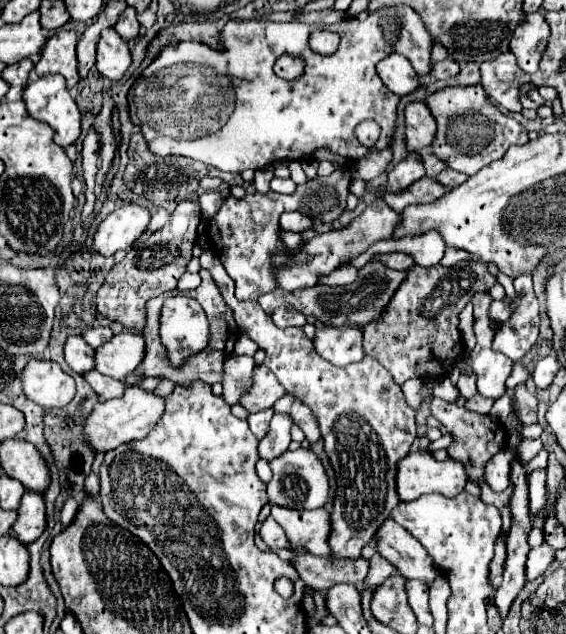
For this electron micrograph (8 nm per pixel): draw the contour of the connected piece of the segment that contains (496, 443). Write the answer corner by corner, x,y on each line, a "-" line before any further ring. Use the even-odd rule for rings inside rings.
431,398
431,414
447,428
447,432
453,436
453,444
447,448
449,456
457,462
463,464
465,472
467,472
467,478
475,484
479,484
481,488
481,500
485,504
493,504
499,508
501,516
503,516
503,534
509,532
511,528
511,508
509,508
509,500
511,500
511,494
513,494
513,484
503,490
503,492
495,492
489,488
489,484
485,482
483,474
485,474
485,464
491,460
493,454
501,452
505,448
505,442
507,442
507,434
505,434
505,428
501,424
493,424
489,416
485,414
477,414
477,412
469,412
467,408
459,408
455,404
447,404
445,400
441,398

